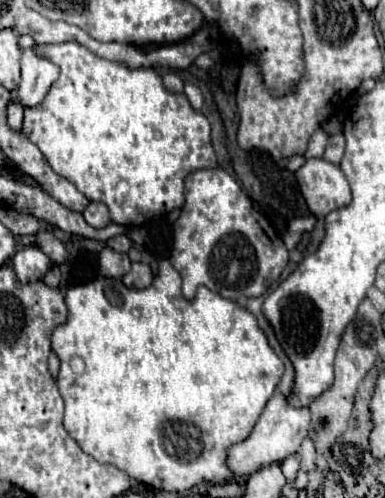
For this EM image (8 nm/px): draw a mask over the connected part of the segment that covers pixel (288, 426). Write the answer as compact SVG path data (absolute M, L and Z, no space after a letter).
M275 392L271 396L271 400L267 402L265 410L261 412L253 432L247 436L247 440L237 442L227 450L227 466L229 466L229 470L235 474L235 478L243 478L243 476L251 476L261 466L281 462L285 456L295 454L297 448L301 446L305 434L309 432L309 424L311 424L309 408L297 410L297 408L285 406L285 396L281 392Z

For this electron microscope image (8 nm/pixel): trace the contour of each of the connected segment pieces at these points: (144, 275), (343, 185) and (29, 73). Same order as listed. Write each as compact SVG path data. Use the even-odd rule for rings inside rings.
M135 262L131 272L123 276L123 282L127 288L147 288L151 284L151 280L153 280L151 268L141 262Z
M309 158L295 174L301 194L315 216L327 216L351 202L351 188L339 166L321 158Z
M35 46L25 48L21 52L21 84L15 94L15 102L19 102L23 108L37 106L57 78L59 78L57 64L37 54Z

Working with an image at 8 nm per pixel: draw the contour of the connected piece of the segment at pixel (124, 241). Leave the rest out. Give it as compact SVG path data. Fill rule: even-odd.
M121 234L121 236L113 236L113 238L107 240L107 246L113 248L113 250L117 250L117 252L121 252L121 254L127 254L129 248L131 248L131 244L133 244L133 242L131 242L125 234Z

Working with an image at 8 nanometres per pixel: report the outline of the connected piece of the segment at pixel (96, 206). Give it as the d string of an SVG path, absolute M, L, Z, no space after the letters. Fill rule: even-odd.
M89 202L87 208L83 210L83 218L93 228L105 228L111 222L109 210L103 202Z

